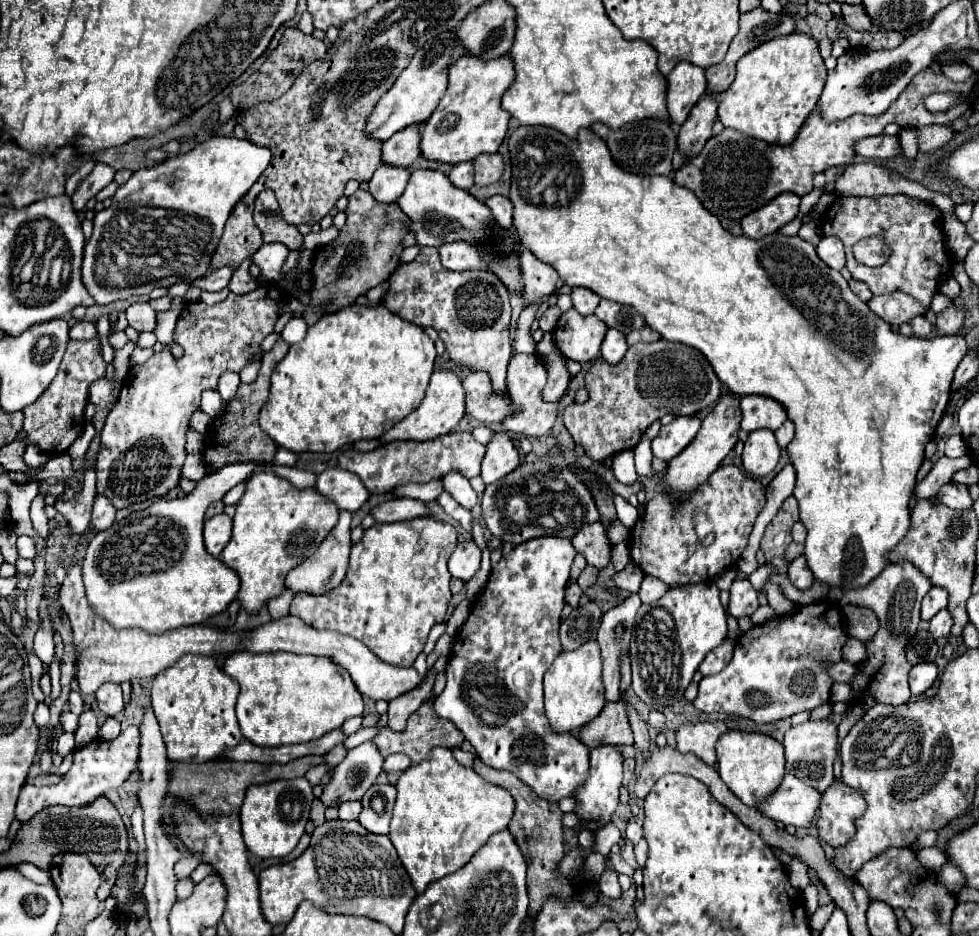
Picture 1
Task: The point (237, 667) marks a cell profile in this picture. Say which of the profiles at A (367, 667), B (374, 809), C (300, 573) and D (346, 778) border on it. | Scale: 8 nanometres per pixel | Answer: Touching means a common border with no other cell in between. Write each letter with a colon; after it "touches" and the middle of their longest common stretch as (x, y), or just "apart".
A: touches (312, 656)
B: apart
C: apart
D: apart

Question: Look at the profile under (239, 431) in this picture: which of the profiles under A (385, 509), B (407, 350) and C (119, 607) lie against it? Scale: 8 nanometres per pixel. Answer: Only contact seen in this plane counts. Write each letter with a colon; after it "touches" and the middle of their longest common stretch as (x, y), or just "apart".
A: apart
B: touches (267, 400)
C: touches (234, 461)

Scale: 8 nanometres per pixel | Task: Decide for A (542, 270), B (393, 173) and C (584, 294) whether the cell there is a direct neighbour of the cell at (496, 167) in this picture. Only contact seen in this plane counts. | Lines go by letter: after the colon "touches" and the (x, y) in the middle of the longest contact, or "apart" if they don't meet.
A: apart
B: apart
C: apart

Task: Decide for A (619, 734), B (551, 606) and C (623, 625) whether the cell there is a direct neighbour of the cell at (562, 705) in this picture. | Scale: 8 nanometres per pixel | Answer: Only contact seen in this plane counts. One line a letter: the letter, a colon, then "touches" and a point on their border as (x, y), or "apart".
A: touches (592, 719)
B: touches (544, 703)
C: touches (602, 668)

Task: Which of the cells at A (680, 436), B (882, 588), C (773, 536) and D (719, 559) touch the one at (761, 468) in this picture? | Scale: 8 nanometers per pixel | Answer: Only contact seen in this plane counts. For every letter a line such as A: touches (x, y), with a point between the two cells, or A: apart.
A: apart
B: apart
C: apart
D: touches (750, 476)

